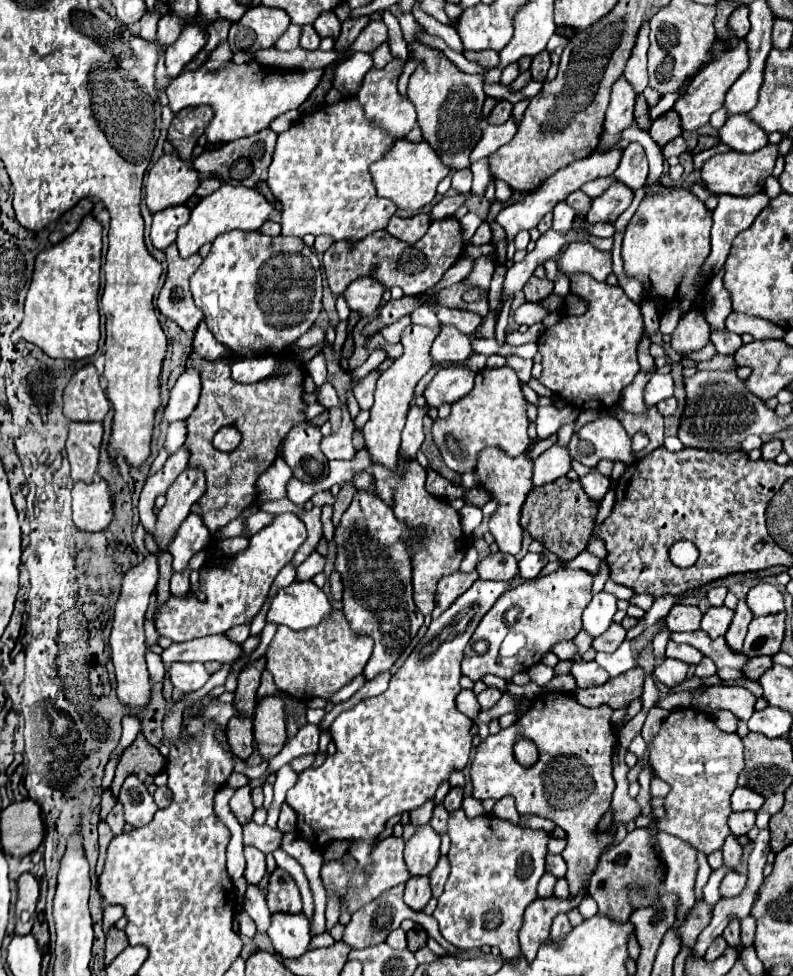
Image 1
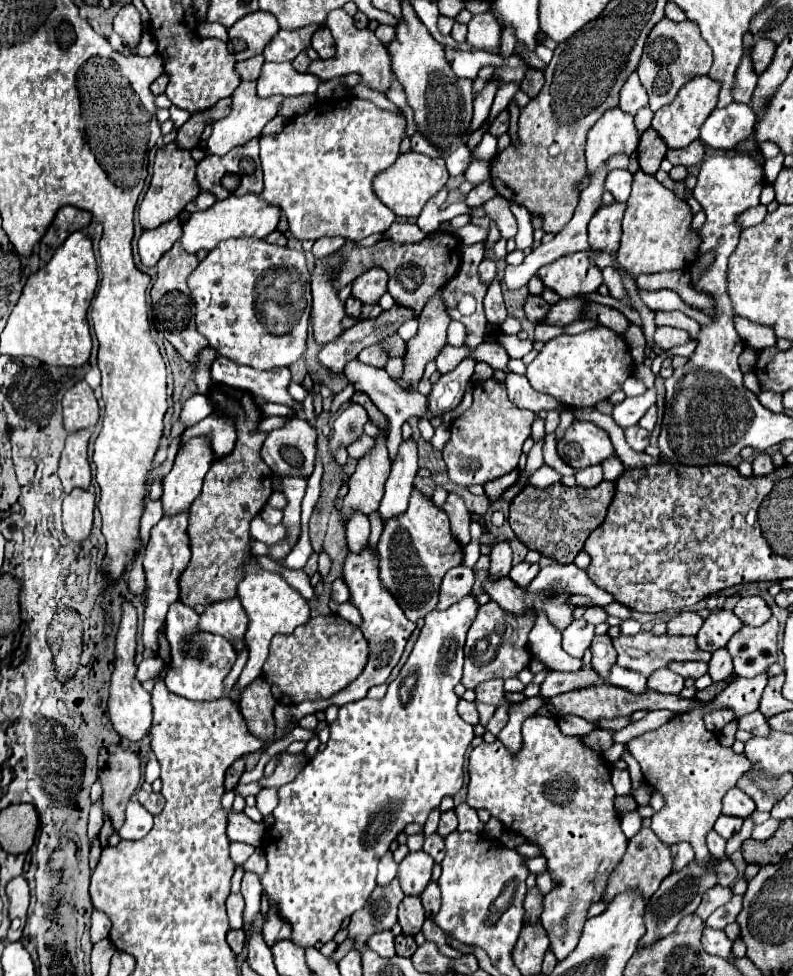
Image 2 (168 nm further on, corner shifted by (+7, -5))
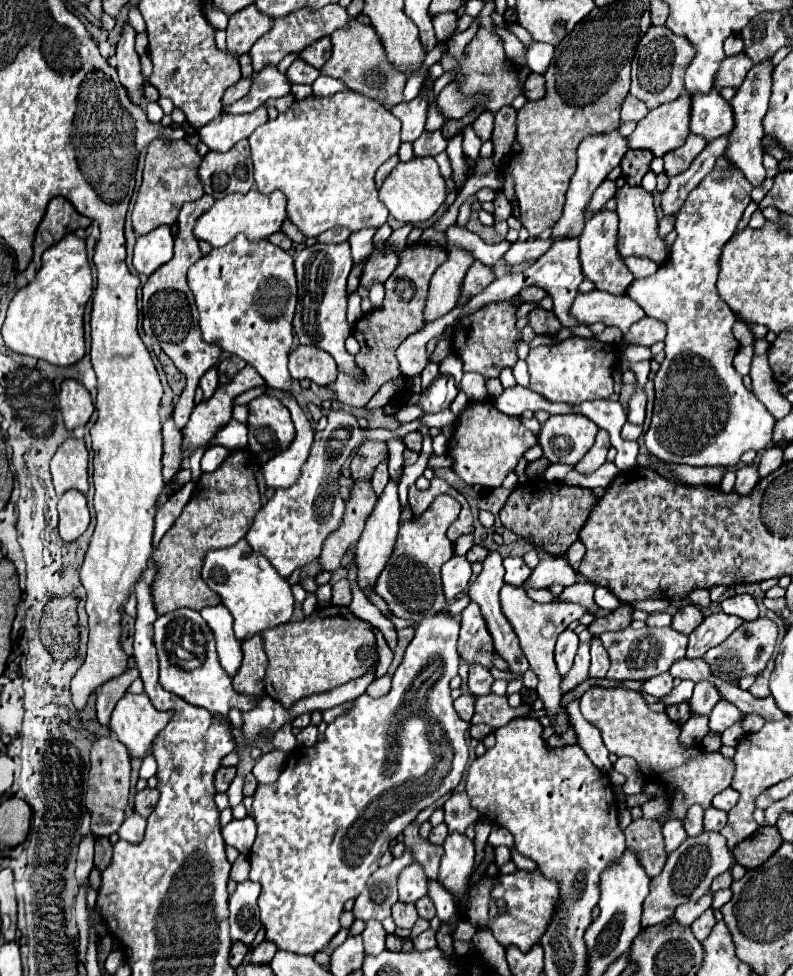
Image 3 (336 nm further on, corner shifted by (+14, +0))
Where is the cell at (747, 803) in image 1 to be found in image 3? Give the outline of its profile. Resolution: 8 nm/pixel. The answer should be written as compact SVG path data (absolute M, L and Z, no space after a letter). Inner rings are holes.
M725 788L723 792L719 792L715 798L713 798L713 808L719 808L719 810L725 810L729 812L739 800L739 792L733 790L733 788Z

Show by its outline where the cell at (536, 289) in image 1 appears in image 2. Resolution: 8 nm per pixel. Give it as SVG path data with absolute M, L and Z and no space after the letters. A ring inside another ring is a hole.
M530 295L526 305L524 305L524 311L526 311L526 317L534 323L534 325L540 325L540 321L546 321L546 315L550 311L550 305L542 299L542 297L536 297L536 295Z

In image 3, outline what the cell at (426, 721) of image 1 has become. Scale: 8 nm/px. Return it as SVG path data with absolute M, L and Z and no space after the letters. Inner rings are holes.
M441 610L435 616L421 620L421 624L415 630L415 638L411 640L411 644L405 650L403 662L399 664L399 668L395 670L395 674L391 678L389 694L385 694L381 698L371 698L367 694L361 694L357 700L351 702L351 708L345 714L337 716L327 726L323 740L319 740L311 748L297 748L295 752L289 754L289 760L287 760L285 768L281 770L277 782L267 784L267 786L257 786L257 792L253 794L253 818L257 822L257 838L255 838L255 844L249 854L249 862L251 862L249 880L255 880L263 886L261 896L259 896L261 922L267 930L265 938L273 940L277 944L277 948L297 952L297 954L315 954L317 950L323 950L327 946L327 942L339 930L339 914L343 910L343 904L349 898L357 898L365 890L367 878L377 870L377 856L379 858L383 856L383 852L387 848L385 842L391 842L393 838L397 838L405 830L405 826L409 826L421 810L435 804L441 796L455 790L457 784L461 782L461 776L463 776L463 770L465 770L467 758L469 758L469 748L465 742L469 722L465 722L457 716L457 712L453 708L451 690L449 690L449 680L457 674L457 666L459 666L457 634L459 634L459 620L453 618L447 610Z

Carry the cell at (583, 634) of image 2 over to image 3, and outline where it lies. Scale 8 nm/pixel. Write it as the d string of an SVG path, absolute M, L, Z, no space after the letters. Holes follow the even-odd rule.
M567 628L565 632L559 634L557 646L555 646L555 662L557 662L557 670L561 676L571 668L573 658L577 654L577 648L579 648L579 638L573 630Z

